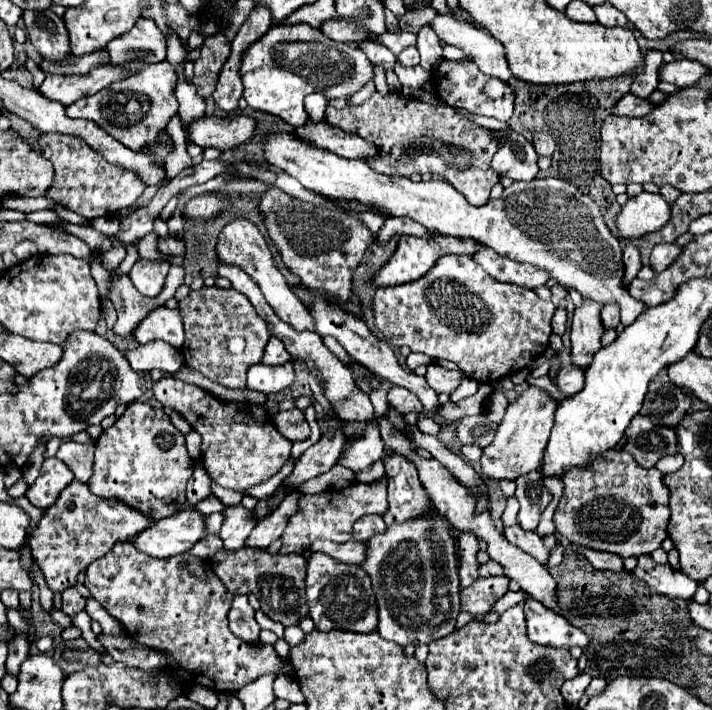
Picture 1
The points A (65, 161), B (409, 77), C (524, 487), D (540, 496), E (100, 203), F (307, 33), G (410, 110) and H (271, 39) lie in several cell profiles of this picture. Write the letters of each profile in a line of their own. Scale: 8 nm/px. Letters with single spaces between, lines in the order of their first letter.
A E
B
C D
F H
G

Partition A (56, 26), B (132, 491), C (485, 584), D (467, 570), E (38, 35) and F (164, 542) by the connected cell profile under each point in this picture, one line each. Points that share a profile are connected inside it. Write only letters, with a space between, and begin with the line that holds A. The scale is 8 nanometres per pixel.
A E
B
C
D
F

